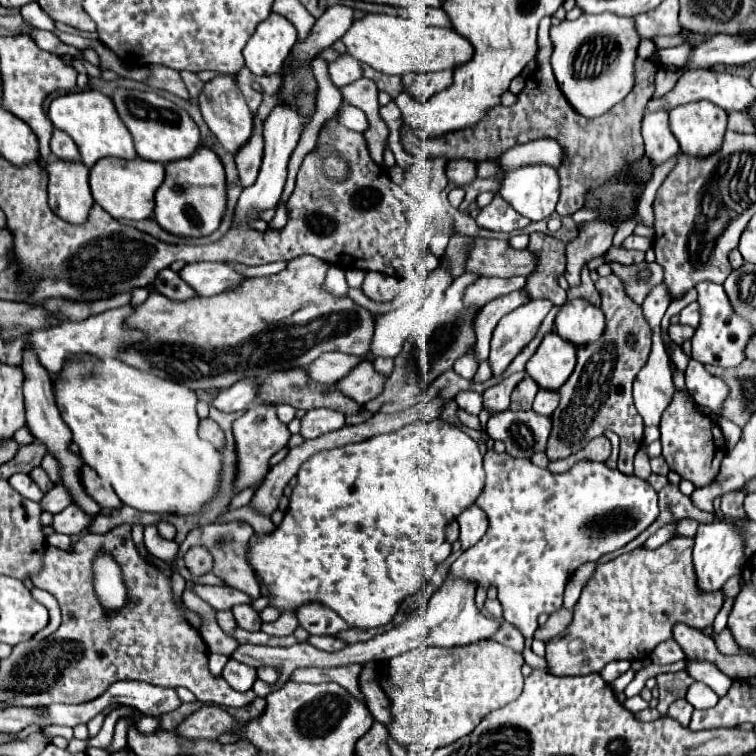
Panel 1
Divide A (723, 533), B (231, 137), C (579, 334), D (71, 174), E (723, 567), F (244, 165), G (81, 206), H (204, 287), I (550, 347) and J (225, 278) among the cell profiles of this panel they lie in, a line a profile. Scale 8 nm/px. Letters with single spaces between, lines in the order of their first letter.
A E
B
C
D G
F
H J
I

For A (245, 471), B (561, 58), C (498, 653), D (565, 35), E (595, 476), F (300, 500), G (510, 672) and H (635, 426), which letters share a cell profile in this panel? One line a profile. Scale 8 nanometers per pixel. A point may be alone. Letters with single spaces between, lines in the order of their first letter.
A
B D
C G
E
F
H

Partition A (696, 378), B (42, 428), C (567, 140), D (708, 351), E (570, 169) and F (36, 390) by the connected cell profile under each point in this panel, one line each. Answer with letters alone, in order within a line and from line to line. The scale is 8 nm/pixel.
A
B F
C E
D

